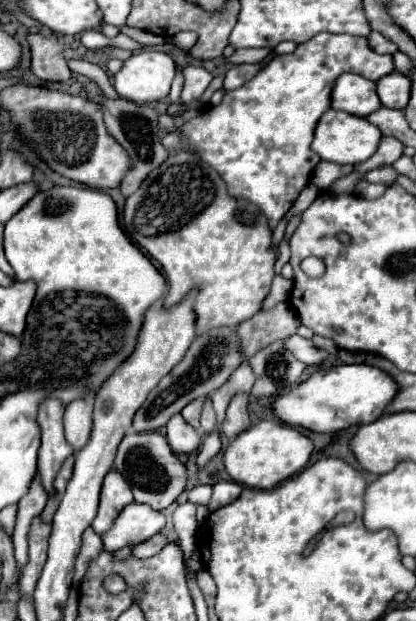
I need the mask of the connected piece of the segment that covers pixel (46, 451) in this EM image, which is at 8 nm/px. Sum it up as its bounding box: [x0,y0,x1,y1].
[38,398,74,494]

